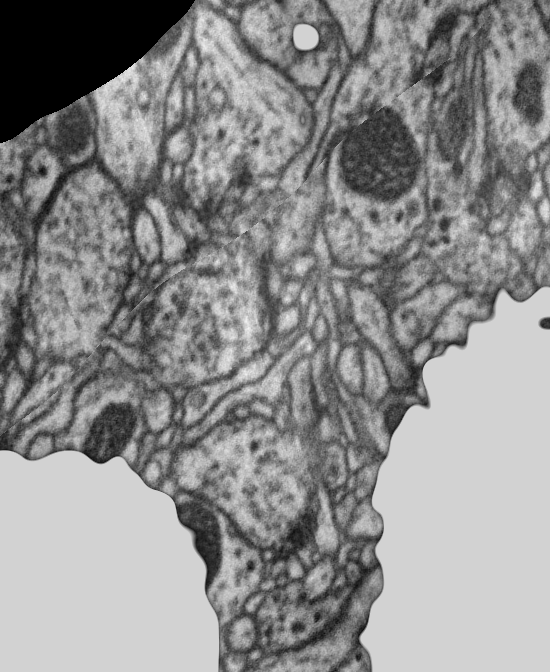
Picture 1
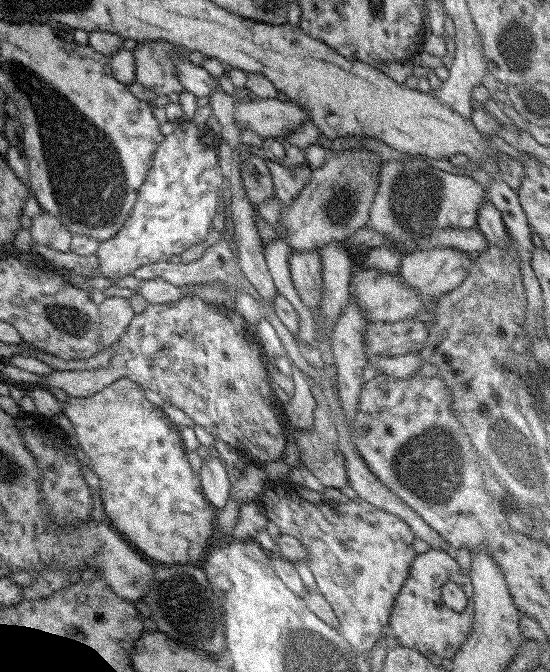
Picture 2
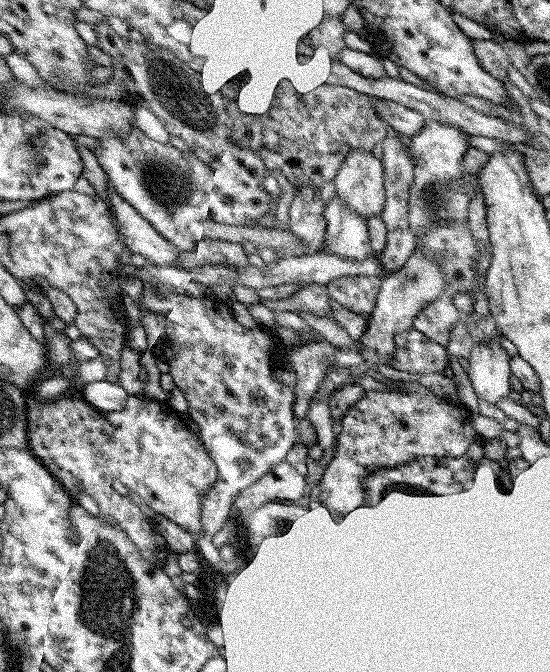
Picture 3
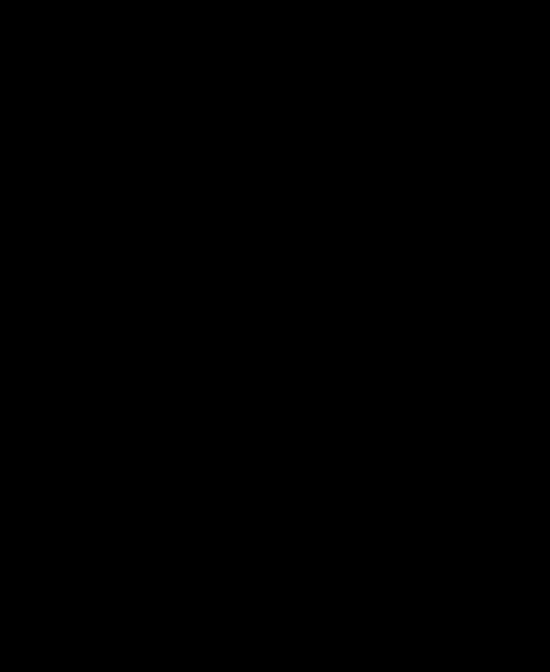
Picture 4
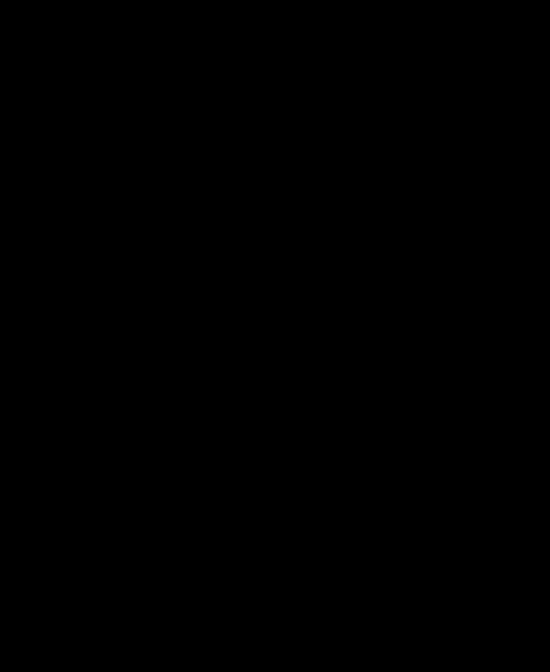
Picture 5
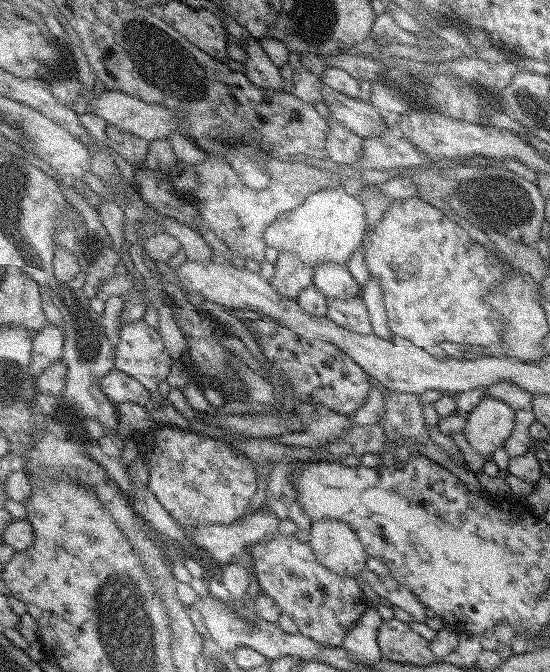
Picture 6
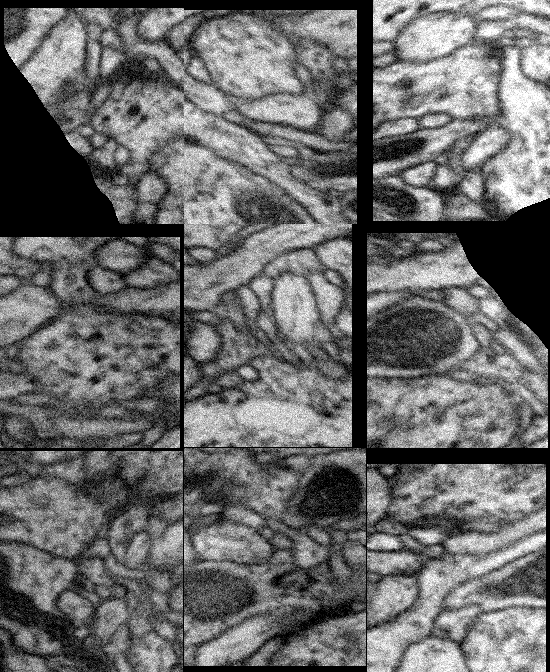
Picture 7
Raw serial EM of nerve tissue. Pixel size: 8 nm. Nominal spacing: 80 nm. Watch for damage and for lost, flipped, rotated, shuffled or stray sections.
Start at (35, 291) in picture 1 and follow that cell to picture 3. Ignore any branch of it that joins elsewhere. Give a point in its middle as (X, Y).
(142, 441)

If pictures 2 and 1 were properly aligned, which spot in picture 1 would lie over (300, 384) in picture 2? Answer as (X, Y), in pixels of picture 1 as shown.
(300, 281)

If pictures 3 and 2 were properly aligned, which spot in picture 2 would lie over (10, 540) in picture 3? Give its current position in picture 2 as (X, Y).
(42, 565)

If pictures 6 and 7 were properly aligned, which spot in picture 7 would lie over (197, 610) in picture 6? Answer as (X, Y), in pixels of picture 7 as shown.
(317, 177)

